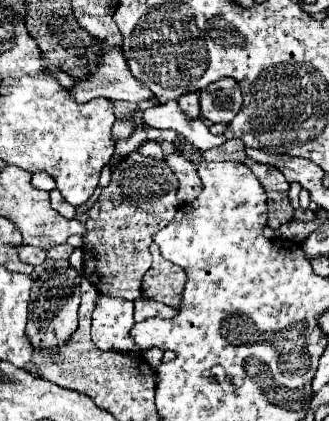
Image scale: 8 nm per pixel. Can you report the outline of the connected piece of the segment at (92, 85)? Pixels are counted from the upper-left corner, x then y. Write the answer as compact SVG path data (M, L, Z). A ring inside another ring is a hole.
M96 39L96 47L98 47L98 61L96 61L96 67L94 71L90 71L88 75L84 77L76 77L74 79L74 85L68 89L68 93L72 95L72 99L76 103L88 103L96 97L106 97L106 99L126 99L126 101L132 101L132 103L138 103L138 101L144 101L144 99L152 99L152 91L144 85L144 83L138 83L128 65L126 65L126 59L124 59L124 53L122 53L122 47L114 45L110 47L106 41L100 41Z

